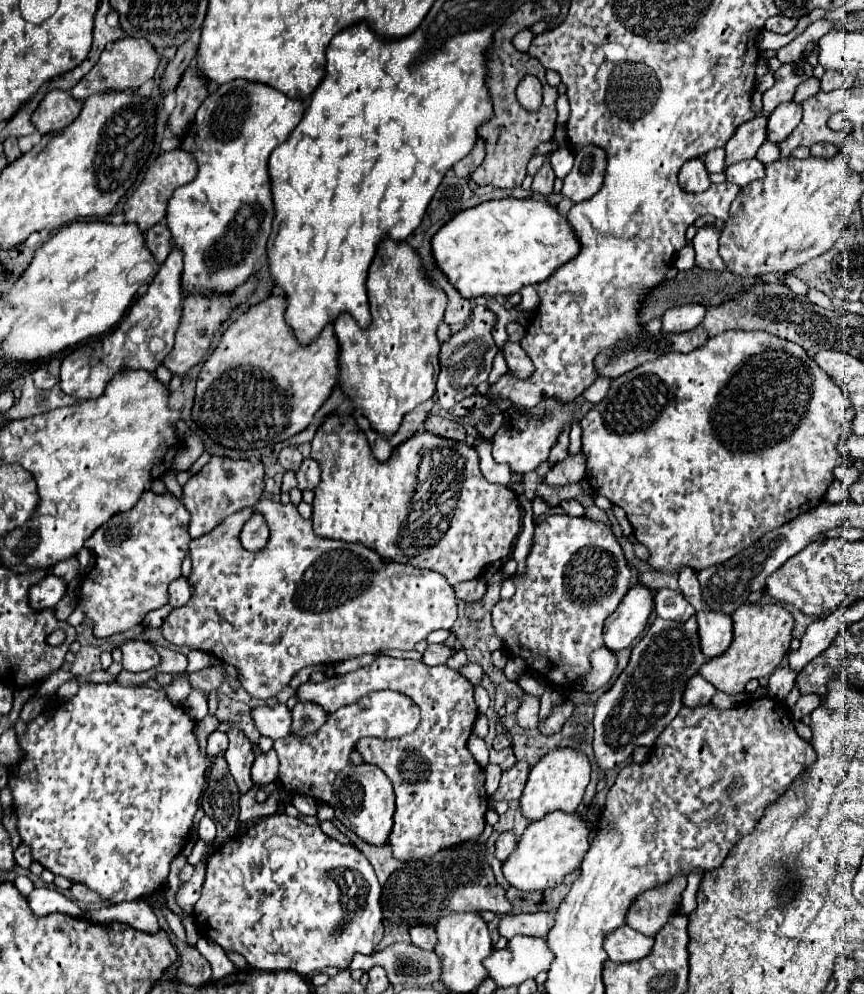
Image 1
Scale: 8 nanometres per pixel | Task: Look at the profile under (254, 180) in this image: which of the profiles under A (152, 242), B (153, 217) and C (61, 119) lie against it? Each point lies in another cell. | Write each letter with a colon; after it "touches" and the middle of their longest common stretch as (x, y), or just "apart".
A: touches (169, 233)
B: touches (183, 184)
C: apart

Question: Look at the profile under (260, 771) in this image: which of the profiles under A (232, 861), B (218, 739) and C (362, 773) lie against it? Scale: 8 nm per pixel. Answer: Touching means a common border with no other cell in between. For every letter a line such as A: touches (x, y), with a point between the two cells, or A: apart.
A: apart
B: apart
C: touches (278, 763)

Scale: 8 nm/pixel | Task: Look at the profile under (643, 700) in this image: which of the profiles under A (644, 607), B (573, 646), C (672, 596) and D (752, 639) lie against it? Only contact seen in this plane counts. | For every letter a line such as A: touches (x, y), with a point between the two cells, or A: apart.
A: touches (640, 636)
B: apart
C: touches (675, 620)
D: touches (700, 666)

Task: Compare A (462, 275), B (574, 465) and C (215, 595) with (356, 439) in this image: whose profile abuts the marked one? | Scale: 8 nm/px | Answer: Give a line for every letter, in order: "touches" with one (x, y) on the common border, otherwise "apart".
A: apart
B: apart
C: touches (349, 542)

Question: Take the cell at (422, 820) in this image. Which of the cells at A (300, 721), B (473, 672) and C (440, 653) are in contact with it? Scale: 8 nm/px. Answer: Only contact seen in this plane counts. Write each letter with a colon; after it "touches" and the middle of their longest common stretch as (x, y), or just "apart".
A: touches (316, 704)
B: touches (466, 678)
C: touches (431, 666)

